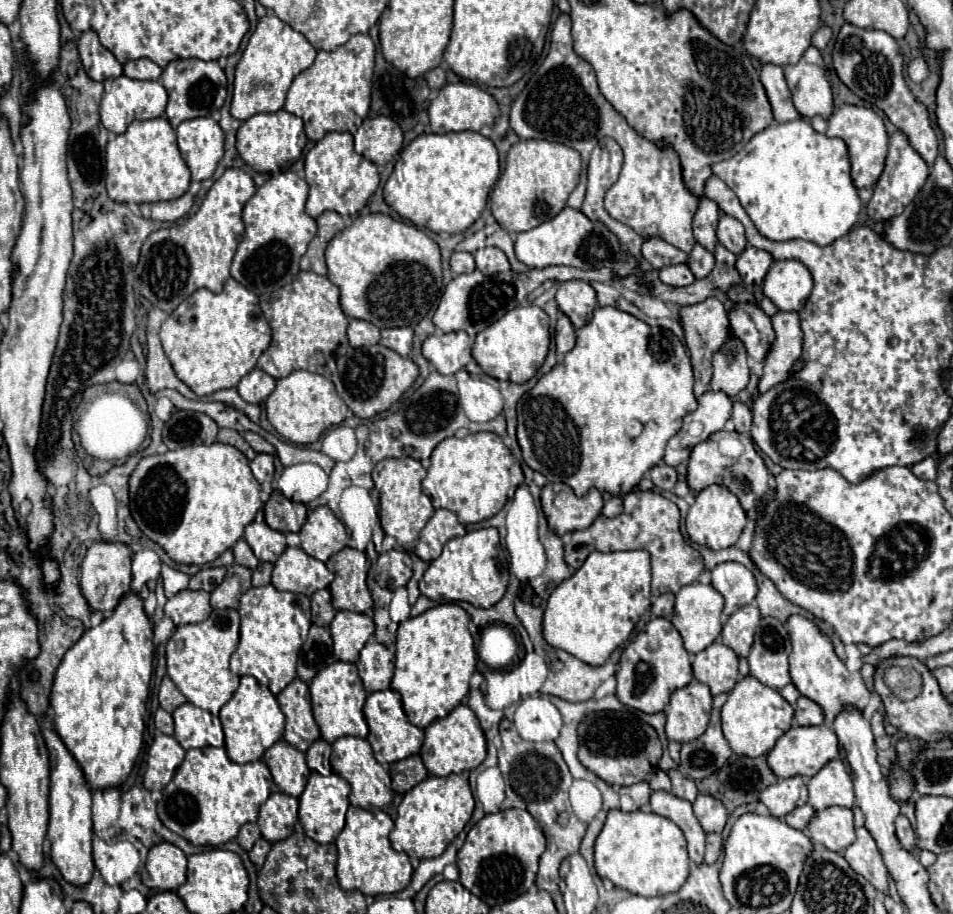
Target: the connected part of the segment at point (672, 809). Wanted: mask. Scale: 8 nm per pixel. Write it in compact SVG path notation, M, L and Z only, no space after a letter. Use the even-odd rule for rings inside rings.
M655 791L651 795L651 809L653 813L671 819L685 835L687 839L687 851L689 851L689 859L695 865L703 863L703 853L705 853L705 833L697 821L697 817L693 815L691 803L685 799L679 799L671 793L665 791Z

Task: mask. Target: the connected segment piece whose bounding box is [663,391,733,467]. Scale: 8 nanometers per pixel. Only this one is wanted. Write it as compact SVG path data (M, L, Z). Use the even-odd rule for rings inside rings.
M707 391L705 395L701 395L699 407L683 417L681 431L669 439L663 461L671 467L685 463L697 443L723 429L723 425L731 417L731 407L733 401L725 393Z

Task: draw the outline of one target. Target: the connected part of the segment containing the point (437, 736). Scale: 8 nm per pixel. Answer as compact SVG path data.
M457 705L447 717L433 721L425 729L425 743L419 755L427 771L437 777L447 777L451 773L463 773L479 767L487 755L487 741L483 737L483 729L479 729L479 721L475 721L475 713L471 713L467 705Z

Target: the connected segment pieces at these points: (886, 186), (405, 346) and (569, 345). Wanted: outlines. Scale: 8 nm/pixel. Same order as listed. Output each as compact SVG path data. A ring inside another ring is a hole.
M899 131L893 133L889 139L889 155L887 155L885 169L883 169L879 181L875 183L875 191L873 191L871 201L867 203L869 217L873 217L875 221L887 221L895 215L901 215L905 205L909 205L915 199L915 195L919 193L919 189L923 187L927 175L929 175L927 163L921 159L919 153L913 151L907 137Z
M395 327L381 331L381 345L397 351L399 355L409 355L413 343L413 329L411 327Z
M563 315L557 321L555 327L555 347L557 347L557 355L563 357L567 351L571 351L575 345L575 329L571 325L571 321Z

